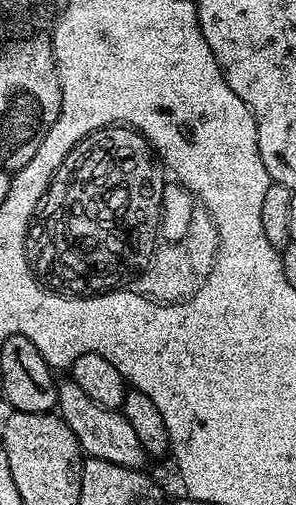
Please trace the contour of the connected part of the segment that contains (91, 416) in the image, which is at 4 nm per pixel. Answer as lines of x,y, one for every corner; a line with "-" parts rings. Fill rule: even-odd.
61,380
57,384
56,413
75,432
77,442
81,446
82,455
99,460
111,460
111,464
123,464
132,470
140,470
147,462
143,444
139,444
139,436
131,429
131,424
125,422
120,409
103,408
79,388
72,380

